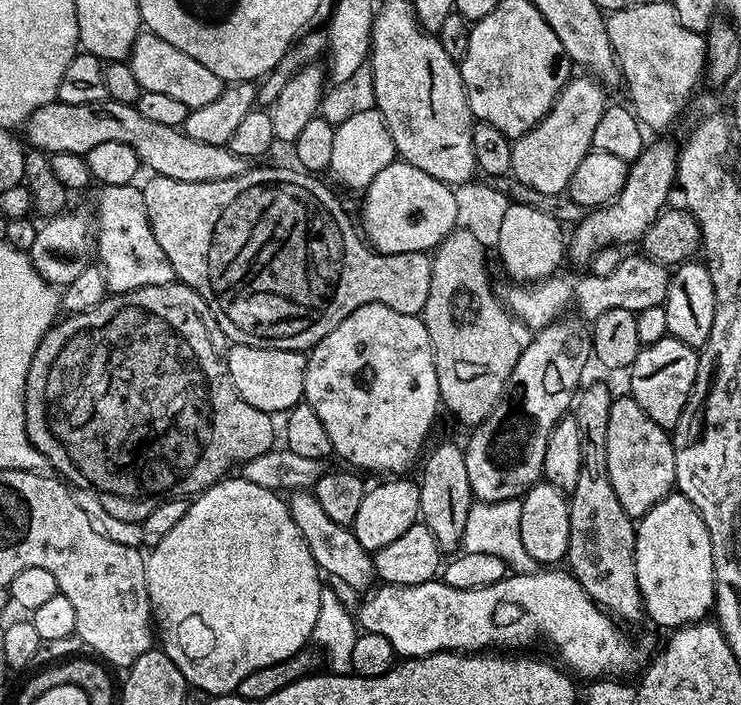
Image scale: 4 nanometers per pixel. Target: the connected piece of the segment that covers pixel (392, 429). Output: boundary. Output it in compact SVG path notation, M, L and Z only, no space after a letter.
M385 304L358 306L358 310L354 310L354 314L350 314L342 322L338 322L338 326L334 326L334 330L330 330L330 334L326 334L326 338L319 340L307 353L307 357L308 365L306 366L306 382L304 383L304 400L314 410L314 414L318 414L318 419L321 420L322 426L326 426L326 434L330 434L333 453L337 457L340 455L348 463L345 465L351 466L356 470L363 470L365 473L407 473L404 471L416 459L416 463L421 459L422 453L425 451L424 443L428 440L428 431L431 430L432 423L436 420L436 411L441 411L442 408L440 391L438 390L436 363L434 362L432 347L430 346L430 334L426 334L426 326L424 325L423 319L416 314L402 314Z

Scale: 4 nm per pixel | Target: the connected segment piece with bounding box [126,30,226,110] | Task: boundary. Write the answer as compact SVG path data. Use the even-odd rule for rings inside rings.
M141 30L138 34L132 52L128 55L126 67L132 71L132 76L136 79L133 80L135 87L141 92L169 95L170 98L182 102L189 110L214 102L226 87L226 82L218 78L218 74L206 70L202 62L190 58L190 54L182 54L182 50L170 46L170 42L165 42L162 38L158 38L158 34L147 30Z

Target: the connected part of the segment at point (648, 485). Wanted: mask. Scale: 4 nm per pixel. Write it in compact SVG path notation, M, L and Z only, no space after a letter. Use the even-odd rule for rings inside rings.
M631 394L623 395L613 399L610 422L606 422L606 470L610 470L610 486L622 502L622 510L639 518L675 489L674 446L671 435L634 402Z

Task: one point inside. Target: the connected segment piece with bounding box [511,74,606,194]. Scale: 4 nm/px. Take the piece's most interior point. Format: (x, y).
(545, 158)

